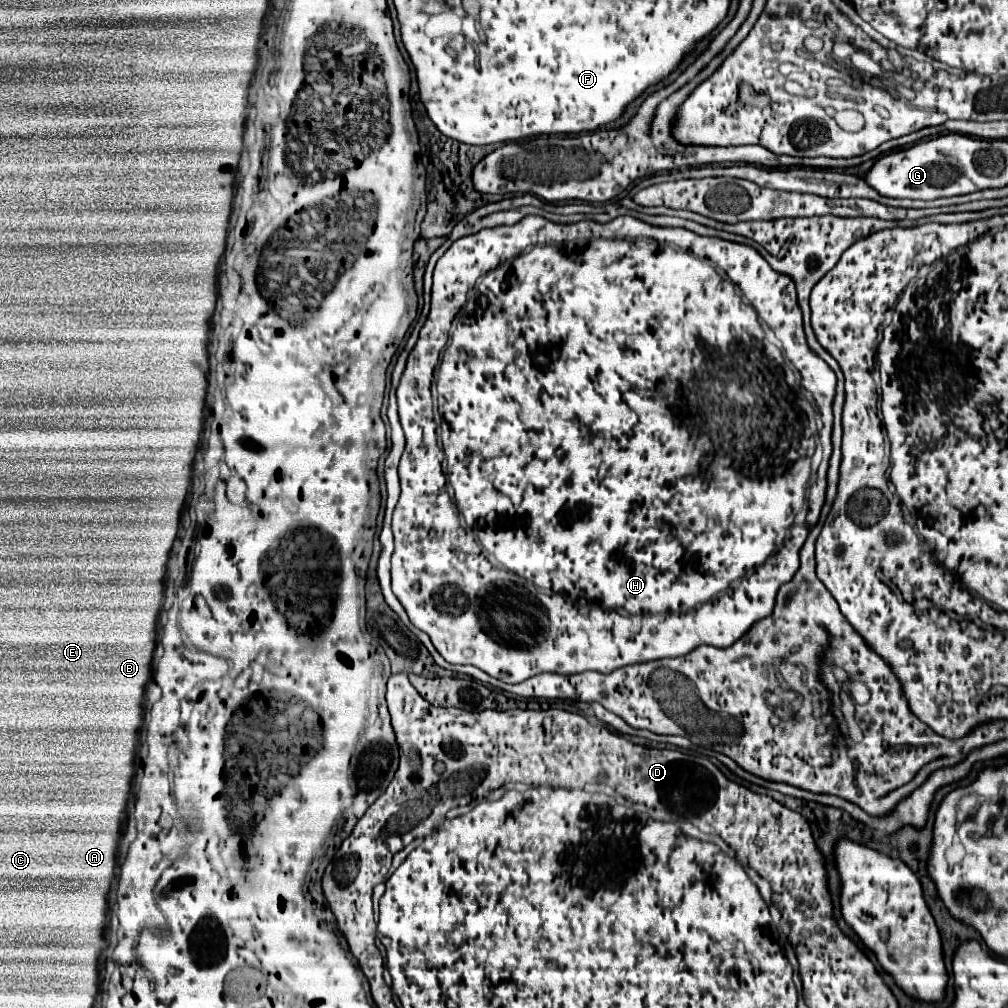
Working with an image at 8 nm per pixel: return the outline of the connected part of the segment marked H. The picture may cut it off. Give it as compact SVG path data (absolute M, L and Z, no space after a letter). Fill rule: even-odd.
M525 216L525 218L523 218L523 220L521 220L521 222L517 222L517 224L513 224L513 226L495 226L495 228L485 228L485 230L481 230L481 232L477 232L477 234L469 234L469 236L463 236L463 238L461 238L461 240L455 240L455 242L453 242L453 246L451 246L451 248L449 248L449 250L447 250L447 252L445 252L445 254L443 254L443 256L441 256L441 258L439 258L439 262L437 262L437 266L435 266L435 272L433 272L433 294L431 294L431 312L429 312L429 316L427 316L427 322L425 322L425 324L423 324L423 328L421 328L421 334L419 334L419 340L417 340L417 344L415 344L415 348L413 348L413 350L411 350L411 354L409 354L409 358L407 358L407 366L405 366L405 372L403 372L403 376L401 376L401 382L399 382L399 388L397 388L397 402L399 402L399 418L401 418L401 426L403 426L403 430L405 430L405 438L407 438L407 446L405 446L405 452L403 452L403 462L401 462L401 464L399 464L399 478L401 478L401 498L399 498L399 502L397 502L397 508L395 508L395 512L393 512L393 536L395 536L395 552L393 552L393 568L391 568L391 576L393 576L393 592L395 592L395 596L397 596L397 598L399 598L399 602L401 602L401 604L403 604L403 608L405 608L405 612L407 612L407 614L409 614L409 620L411 620L411 624L413 624L413 626L417 626L417 628L419 628L419 630L423 630L423 632L425 632L425 634L429 634L429 638L431 638L431 642L433 642L433 646L435 646L435 648L437 648L437 652L439 652L439 654L441 654L441 656L443 656L443 658L445 658L445 660L447 660L447 662L449 662L449 664L471 664L471 666L477 666L477 668L481 668L481 670L483 670L483 672L487 672L487 674L489 674L489 676L493 676L493 678L499 678L499 680L503 680L503 682L509 682L509 684L517 684L517 682L523 682L523 680L527 680L527 678L531 678L531 676L535 676L535 674L541 674L541 672L557 672L557 674L577 674L577 672L585 672L585 670L595 670L595 672L605 672L605 674L607 674L607 672L613 672L613 670L617 670L617 668L623 668L623 666L629 666L629 664L641 664L641 662L651 662L651 660L661 660L661 658L677 658L677 656L683 656L683 654L687 654L687 652L691 652L691 650L693 650L693 648L697 648L697 646L701 646L701 644L709 644L709 646L717 646L717 648L721 648L721 646L731 646L731 644L733 644L733 642L735 642L735 640L739 640L739 638L741 638L741 636L743 636L743 634L745 634L745 632L747 632L747 630L749 630L749 628L751 628L751 626L753 626L753 622L757 622L757 620L763 620L763 618L767 618L767 616L769 616L769 614L771 614L771 612L773 612L773 604L775 604L775 594L777 594L777 590L779 590L779 588L781 588L781 586L783 586L783 584L785 584L785 582L789 582L789 580L791 580L791 578L793 578L793 574L795 574L795 572L797 572L797 568L799 568L799 550L801 550L801 546L803 546L803 542L805 542L805 538L807 538L807 534L809 534L809 528L811 528L811 526L813 526L813 524L817 524L817 520L819 520L819 512L821 512L821 506L823 506L823 504L825 504L825 492L827 492L827 468L829 468L829 458L831 458L831 452L833 452L833 444L831 444L831 428L833 428L833 412L831 412L831 402L833 402L833 396L835 396L835 382L837 382L837 378L835 378L835 372L833 372L833 370L831 370L831 368L829 368L829 366L827 366L827 362L825 362L825 360L821 360L821 358L819 358L819 356L817 356L817 354L815 354L815 352L811 352L811 350L809 350L809 346L807 346L807 338L805 338L805 332L803 332L803 314L801 314L801 308L799 308L799 304L797 304L797 294L795 294L795 288L793 288L793 280L789 280L789 278L787 278L787 276L783 276L783 274L779 274L779 272L775 272L775 270L773 270L773 268L771 268L771 266L769 266L769 264L767 264L767 262L765 262L765 260L763 260L763 256L761 256L761 254L759 254L759 252L757 252L757 250L755 250L755 248L751 248L751 246L747 246L747 244L737 244L737 242L729 242L729 240L721 240L721 238L705 238L705 236L699 236L699 234L695 234L695 232L691 232L691 230L687 230L687 228L659 228L659 226L651 226L651 224L645 224L645 222L641 222L641 220L639 220L639 219L637 219L637 218L634 218L634 217L633 217L633 216L619 216L619 217L617 217L617 218L616 218L616 219L614 219L614 220L613 220L613 222L607 222L607 224L599 224L599 222L589 222L589 220L583 220L583 222L577 222L577 224L553 224L553 222L549 222L549 220L545 220L545 218L541 218L541 216ZM699 256L701 256L701 258L709 258L709 260L713 260L713 262L715 262L715 264L717 264L717 266L719 266L719 268L721 268L721 270L723 270L723 272L725 272L725 274L727 274L727 276L729 276L729 280L731 280L731 282L733 282L733 284L729 284L729 280L727 280L727 278L723 278L723 276L721 276L721 274L717 274L717 270L715 270L715 268L713 268L713 266L711 266L711 264L709 264L709 260L701 260L701 258L699 258ZM475 284L477 284L477 288L475 288L475 294L471 294L471 296L467 296L467 294L469 294L469 290L471 290L471 288L473 288L473 286L475 286ZM735 284L737 284L737 286L739 286L739 288L741 288L741 292L743 292L743 294L745 294L745 296L747 296L747 300L749 300L749 302L751 302L751 304L753 304L753 306L751 306L751 304L743 304L743 298L741 298L741 294L739 294L739 292L737 292L737 286L735 286ZM757 314L759 314L759 320L761 320L761 322L765 322L765 324L767 324L767 326L769 326L769 328L771 328L771 330L773 330L773 332L775 332L775 336L777 336L777 338L779 338L779 340L781 340L781 344L783 344L783 350L785 350L785 354L787 354L787 356L789 356L789 360L791 360L791 362L793 362L793 366L795 366L795 368L797 368L797 370L799 370L799 372L801 372L801 378L803 378L803 388L807 388L807 390L809 390L809 392L813 392L813 398L815 398L815 402L817 402L817 406L819 406L819 414L821 414L821 422L823 422L823 428L821 428L821 432L819 432L819 436L821 436L821 444L823 444L823 462L821 462L821 466L819 466L819 470L817 470L817 478L815 478L815 480L813 480L813 484L811 484L811 456L813 456L813 452L815 452L815 438L817 438L817 426L815 426L815 410L813 410L813 406L811 406L811 404L809 404L809 400L807 400L807 398L805 398L805 396L803 396L803 394L801 394L801 388L799 388L799 386L793 386L793 382L787 382L787 372L785 372L785 368L783 368L783 364L781 364L781 362L775 362L775 360L773 360L773 358L771 358L771 356L769 356L769 354L767 354L767 352L765 352L765 330L763 330L763 326L761 326L761 322L759 322L759 320L757 320ZM433 372L435 372L435 374L437 374L437 376L435 376L435 378L437 378L437 394L439 394L439 396L437 396L437 398L439 398L439 412L441 412L441 416L443 416L443 421L442 421L442 423L441 423L441 424L440 424L440 431L442 431L442 433L441 433L441 437L440 437L440 438L441 438L441 442L442 442L442 446L443 446L443 452L445 452L445 458L446 458L446 460L447 460L447 480L448 480L448 484L451 484L451 488L453 488L453 492L455 492L455 500L453 500L453 498L449 498L449 494L447 494L447 488L443 488L443 482L447 482L447 480L445 480L445 472L443 472L443 468L441 468L441 460L443 460L443 452L441 452L441 448L439 448L439 446L437 446L437 434L435 434L435 428L437 428L437 426L435 426L435 422L433 422L433 412L431 412L431 382L433 382ZM783 390L791 390L791 402L789 402L789 400L787 400L787 398L783 398L783 396L781 396L781 394L779 394L779 392L783 392ZM809 422L811 422L811 426L813 426L813 432L811 432L811 440L805 440L805 424L809 424ZM789 430L793 430L793 436L795 436L795 434L797 434L797 432L799 432L799 434L797 434L797 436L803 436L803 438L801 438L801 440L791 440L791 438L793 438L793 436L791 436L791 432L789 432ZM809 484L811 484L811 496L809 496L809 514L807 514L807 522L805 522L805 524L803 524L803 526L799 526L799 524L795 524L795 512L801 512L801 508L803 508L803 504L805 504L805 500L807 500L807 492L809 492Z

